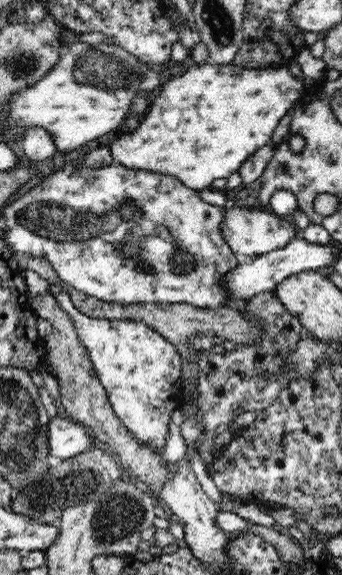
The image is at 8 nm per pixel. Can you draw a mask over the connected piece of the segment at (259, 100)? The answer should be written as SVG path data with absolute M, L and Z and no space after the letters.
M189 63L183 74L170 77L166 83L160 83L160 93L150 103L144 121L134 129L125 128L113 133L107 145L112 158L118 164L130 169L172 176L190 189L200 191L210 188L214 179L230 177L252 153L270 142L280 119L305 92L304 84L292 78L290 69L284 66L250 68L234 63Z

